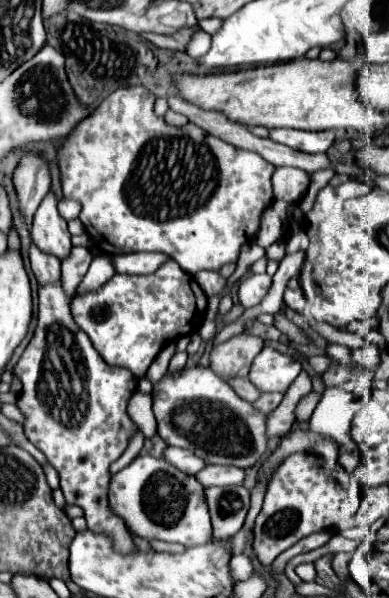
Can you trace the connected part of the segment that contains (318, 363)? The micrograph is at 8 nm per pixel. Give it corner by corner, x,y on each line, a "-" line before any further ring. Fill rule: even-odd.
320,355
320,357
306,357
306,361
308,361
310,367
316,369
318,373
324,373
324,371
332,365
332,359
330,359
330,357
322,357
322,355

